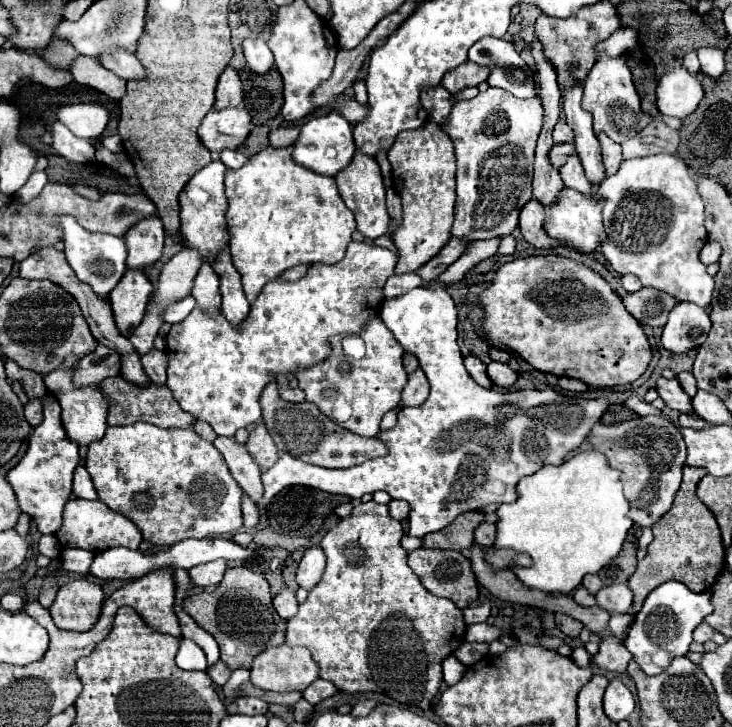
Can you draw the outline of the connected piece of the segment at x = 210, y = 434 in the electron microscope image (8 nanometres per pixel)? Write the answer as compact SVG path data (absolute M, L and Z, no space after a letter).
M197 420L197 422L195 422L195 432L197 432L203 440L209 440L209 442L213 442L213 440L217 438L215 430L213 430L207 422L201 422L201 420Z

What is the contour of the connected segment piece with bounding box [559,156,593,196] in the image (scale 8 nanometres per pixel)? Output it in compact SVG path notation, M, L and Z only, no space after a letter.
M571 156L567 160L567 164L559 170L561 172L561 178L565 182L567 188L573 188L577 192L583 192L585 196L593 196L591 192L591 184L589 180L585 178L585 172L583 172L583 166L579 164L579 158L577 156Z

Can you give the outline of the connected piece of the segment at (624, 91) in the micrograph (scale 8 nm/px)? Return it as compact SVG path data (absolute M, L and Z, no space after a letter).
M605 54L599 56L595 66L591 68L585 84L583 84L583 110L593 114L593 130L595 136L605 132L613 142L621 144L623 140L639 134L645 126L653 122L651 116L645 116L641 110L641 98L633 86L631 72L627 68L625 58L609 58Z

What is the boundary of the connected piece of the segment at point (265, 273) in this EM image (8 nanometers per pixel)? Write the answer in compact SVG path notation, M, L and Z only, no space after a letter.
M293 146L287 148L265 148L251 156L245 166L225 172L225 192L229 200L227 224L231 234L231 258L239 274L243 276L243 288L249 304L253 306L263 286L275 280L281 272L297 264L335 264L341 262L355 232L355 218L339 196L335 178L321 176L309 168L301 168L291 158Z

